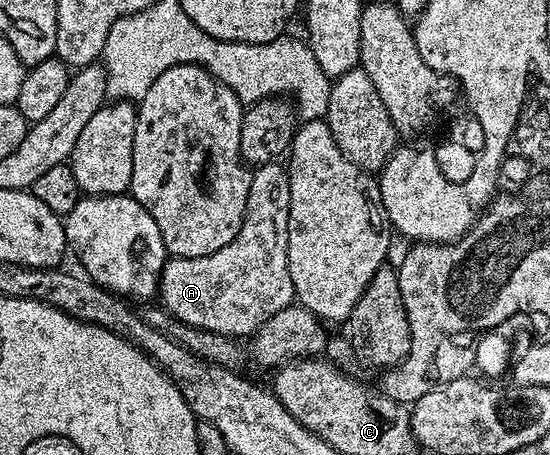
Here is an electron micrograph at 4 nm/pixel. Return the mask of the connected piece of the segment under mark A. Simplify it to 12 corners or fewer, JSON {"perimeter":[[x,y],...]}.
{"perimeter":[[283,163],[252,173],[238,234],[168,258],[181,324],[251,337],[293,307]]}

